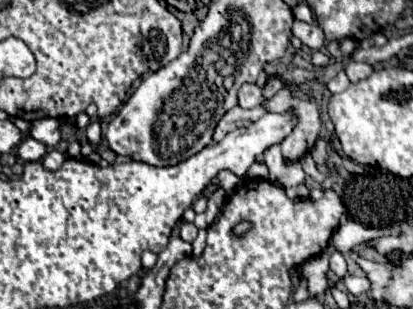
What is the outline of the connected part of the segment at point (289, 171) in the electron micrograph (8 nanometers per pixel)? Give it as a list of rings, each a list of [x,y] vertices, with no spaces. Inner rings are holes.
[[[272,145],[268,147],[268,151],[264,151],[264,161],[270,169],[270,181],[280,185],[283,188],[294,187],[304,183],[306,173],[300,163],[286,163],[282,153],[280,153],[280,145]]]

